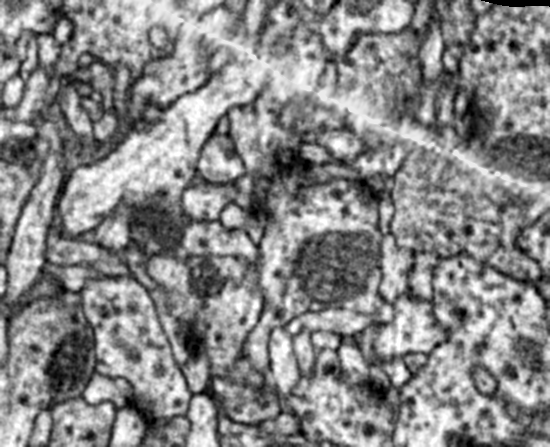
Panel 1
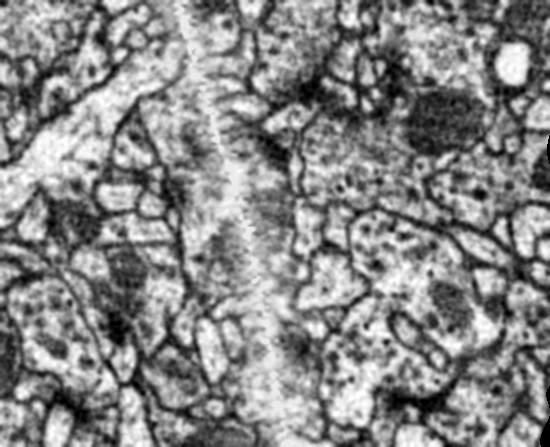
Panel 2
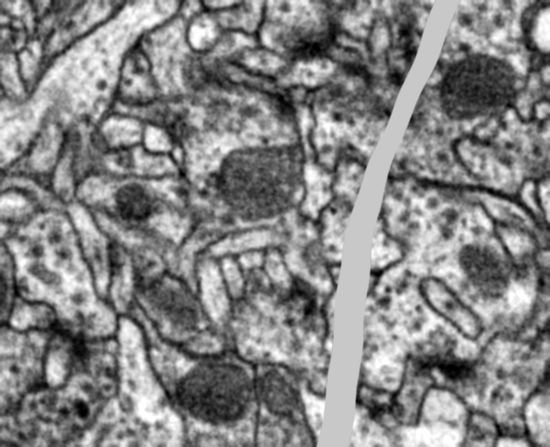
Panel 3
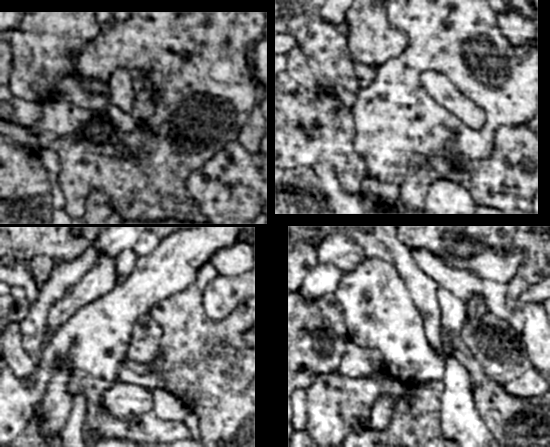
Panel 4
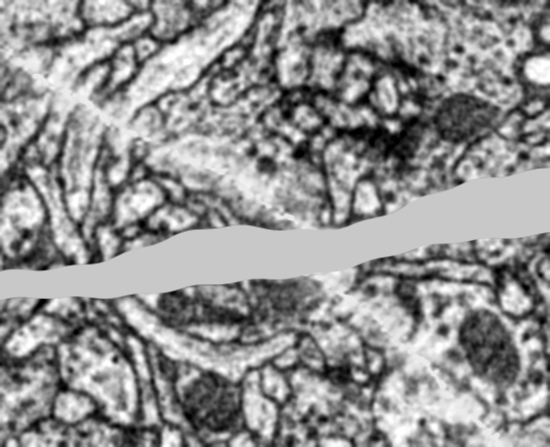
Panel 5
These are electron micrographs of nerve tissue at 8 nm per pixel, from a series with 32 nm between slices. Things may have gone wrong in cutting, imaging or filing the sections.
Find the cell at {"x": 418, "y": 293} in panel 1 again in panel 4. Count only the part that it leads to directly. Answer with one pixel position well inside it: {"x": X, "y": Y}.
{"x": 99, "y": 219}

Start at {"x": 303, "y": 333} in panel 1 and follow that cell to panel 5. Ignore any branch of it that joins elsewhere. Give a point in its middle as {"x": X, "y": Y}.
{"x": 275, "y": 384}

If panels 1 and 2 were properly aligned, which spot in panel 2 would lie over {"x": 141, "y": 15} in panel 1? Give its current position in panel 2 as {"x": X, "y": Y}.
{"x": 44, "y": 12}

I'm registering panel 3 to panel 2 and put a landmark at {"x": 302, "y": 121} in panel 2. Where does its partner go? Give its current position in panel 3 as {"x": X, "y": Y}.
{"x": 315, "y": 78}

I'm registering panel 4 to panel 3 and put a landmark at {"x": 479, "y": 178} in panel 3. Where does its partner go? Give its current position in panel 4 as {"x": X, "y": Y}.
{"x": 211, "y": 215}

